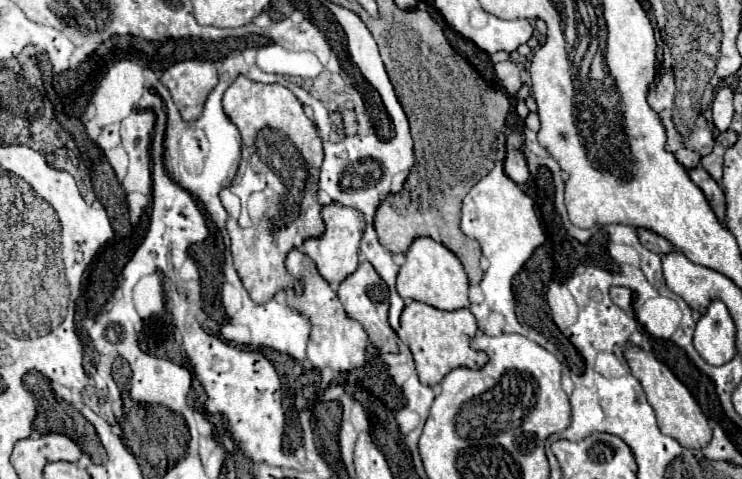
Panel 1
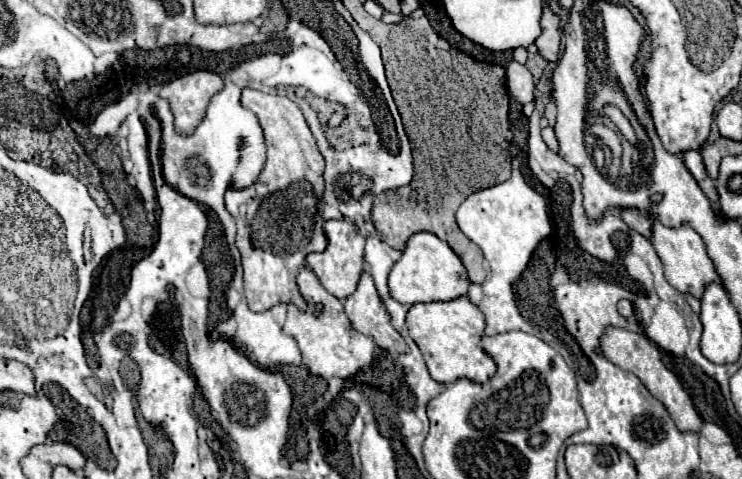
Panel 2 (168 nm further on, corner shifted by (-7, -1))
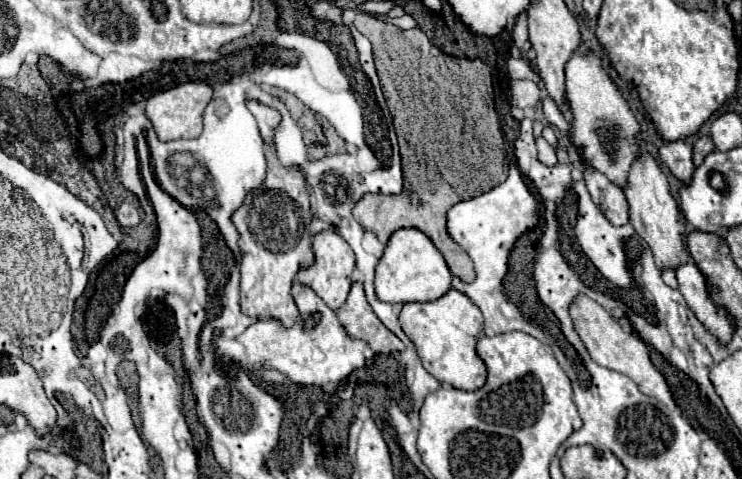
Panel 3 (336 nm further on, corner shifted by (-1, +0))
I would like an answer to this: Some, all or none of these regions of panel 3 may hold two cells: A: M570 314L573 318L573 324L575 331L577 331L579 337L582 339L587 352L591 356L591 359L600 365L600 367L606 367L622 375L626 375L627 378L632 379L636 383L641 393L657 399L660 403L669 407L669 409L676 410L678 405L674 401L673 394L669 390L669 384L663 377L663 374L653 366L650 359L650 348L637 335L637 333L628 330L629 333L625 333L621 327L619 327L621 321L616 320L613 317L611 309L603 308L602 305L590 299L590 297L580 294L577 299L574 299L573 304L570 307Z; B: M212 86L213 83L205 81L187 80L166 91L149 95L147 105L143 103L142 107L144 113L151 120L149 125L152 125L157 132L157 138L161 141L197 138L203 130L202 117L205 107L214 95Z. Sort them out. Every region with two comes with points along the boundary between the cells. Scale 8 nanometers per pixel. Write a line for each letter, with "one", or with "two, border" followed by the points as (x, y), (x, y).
A: one
B: one

